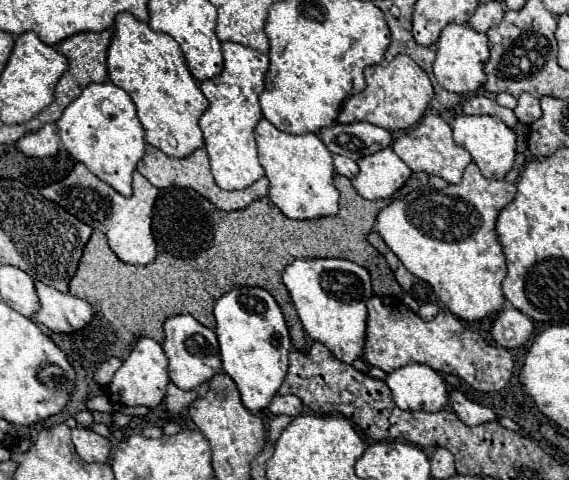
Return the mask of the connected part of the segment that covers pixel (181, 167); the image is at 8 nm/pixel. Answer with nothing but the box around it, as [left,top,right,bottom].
[137,145,269,211]

